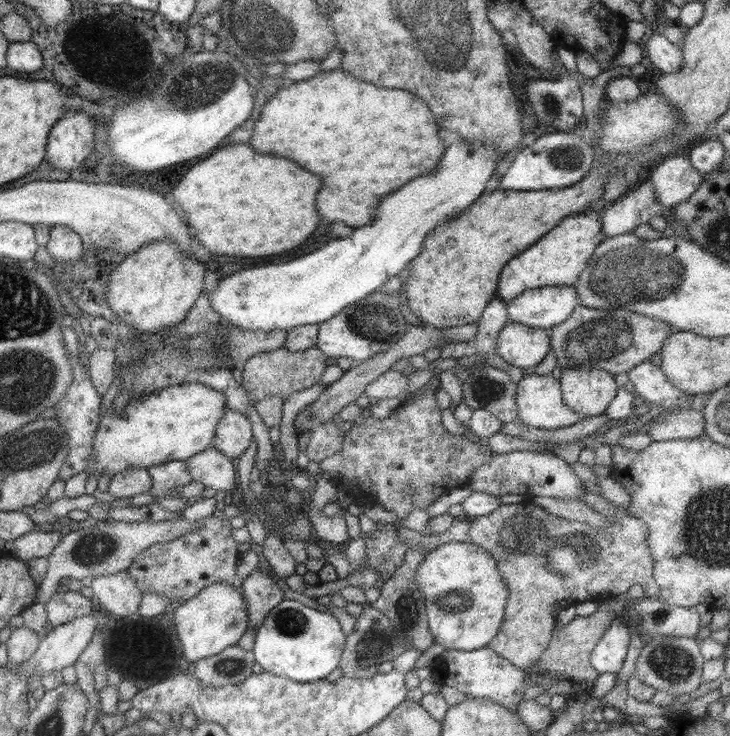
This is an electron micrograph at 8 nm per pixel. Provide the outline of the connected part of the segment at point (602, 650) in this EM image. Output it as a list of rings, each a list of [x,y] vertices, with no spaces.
[[[623,616],[611,622],[591,654],[591,665],[596,672],[617,674],[622,670],[631,632]]]

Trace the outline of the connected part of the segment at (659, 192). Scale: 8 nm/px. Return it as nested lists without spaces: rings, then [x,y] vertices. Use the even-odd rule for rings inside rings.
[[[667,156],[649,170],[656,198],[668,208],[684,202],[700,186],[704,174],[692,166],[689,158]]]

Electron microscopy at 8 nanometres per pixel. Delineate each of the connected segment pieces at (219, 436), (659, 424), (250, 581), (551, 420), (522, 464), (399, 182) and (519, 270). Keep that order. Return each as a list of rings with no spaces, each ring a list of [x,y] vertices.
[[[233,405],[226,408],[216,429],[212,446],[228,458],[241,457],[253,440],[252,423],[246,415],[236,413]]]
[[[680,410],[660,414],[650,422],[647,433],[653,441],[693,439],[704,435],[704,414],[701,410]]]
[[[260,568],[243,580],[241,588],[248,608],[249,627],[259,628],[270,610],[285,599],[278,583]]]
[[[552,376],[524,377],[516,390],[516,408],[524,424],[554,430],[585,418],[564,404],[560,381]]]
[[[515,450],[502,454],[495,452],[490,463],[482,465],[466,485],[472,487],[474,491],[499,497],[505,494],[524,495],[528,492],[533,496],[582,500],[586,492],[574,470],[562,458],[548,451],[539,453]]]
[[[342,68],[323,71],[304,82],[290,83],[282,90],[278,88],[278,94],[266,102],[250,144],[260,152],[286,156],[306,170],[322,176],[324,186],[318,194],[320,216],[332,222],[346,222],[353,227],[370,224],[384,196],[396,192],[414,178],[434,172],[446,152],[438,134],[436,118],[426,102],[406,90],[378,88],[370,82],[358,80]]]
[[[590,208],[564,217],[538,242],[508,261],[499,278],[497,296],[508,303],[532,288],[575,285],[596,247],[608,237],[602,225],[602,212]]]

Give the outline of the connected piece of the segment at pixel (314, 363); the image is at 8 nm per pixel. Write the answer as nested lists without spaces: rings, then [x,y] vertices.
[[[283,347],[270,350],[270,352],[248,358],[243,366],[244,375],[241,385],[250,395],[250,399],[256,401],[256,403],[264,398],[278,395],[285,402],[294,393],[309,389],[320,382],[327,367],[326,359],[328,359],[328,356],[317,347],[308,348],[308,350],[301,352],[290,352]]]

